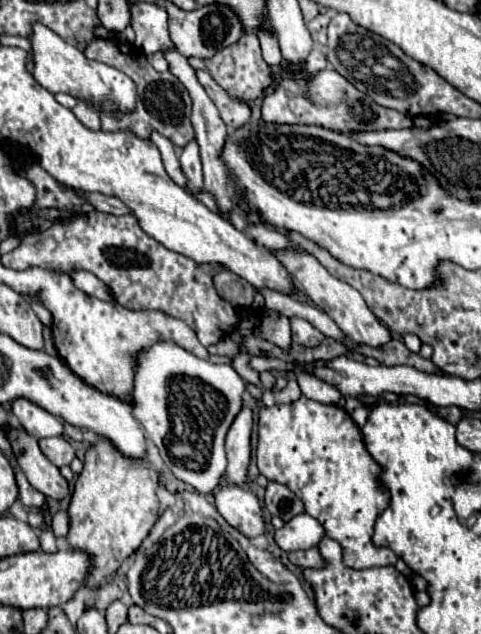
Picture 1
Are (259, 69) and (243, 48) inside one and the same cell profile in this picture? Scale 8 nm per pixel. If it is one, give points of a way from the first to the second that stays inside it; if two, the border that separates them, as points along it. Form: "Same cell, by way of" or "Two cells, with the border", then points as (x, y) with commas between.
Same cell, by way of (246, 61)

